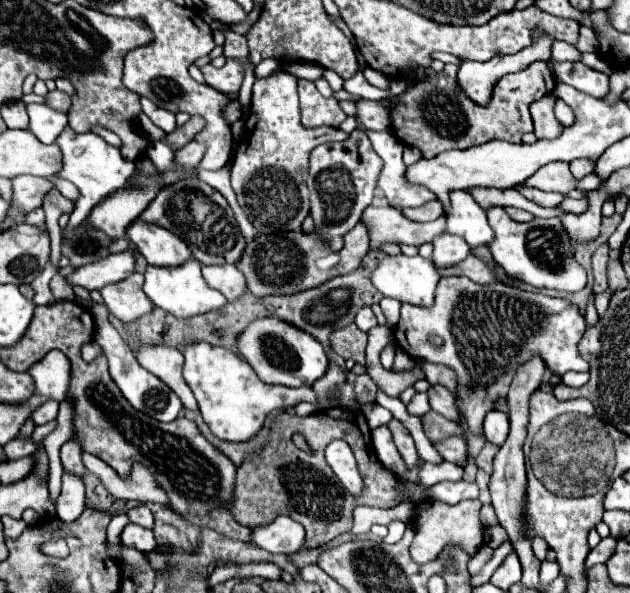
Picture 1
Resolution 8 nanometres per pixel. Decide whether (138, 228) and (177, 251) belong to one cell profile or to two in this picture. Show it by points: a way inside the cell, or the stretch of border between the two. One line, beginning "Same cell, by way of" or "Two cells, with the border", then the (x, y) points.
Same cell, by way of (161, 238), (179, 247)

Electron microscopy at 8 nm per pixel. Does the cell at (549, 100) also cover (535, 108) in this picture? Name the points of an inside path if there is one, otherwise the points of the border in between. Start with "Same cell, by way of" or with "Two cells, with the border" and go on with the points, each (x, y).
Same cell, by way of (542, 105)

